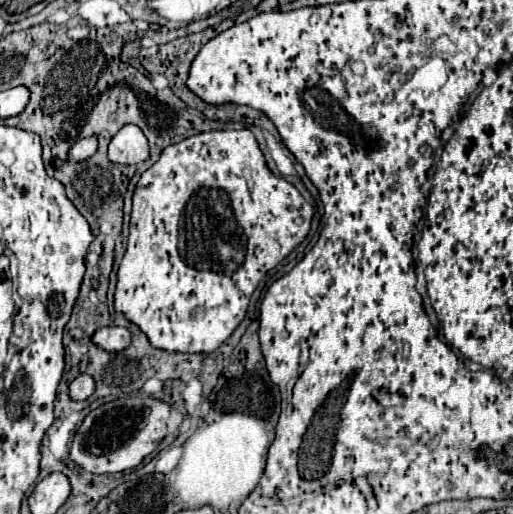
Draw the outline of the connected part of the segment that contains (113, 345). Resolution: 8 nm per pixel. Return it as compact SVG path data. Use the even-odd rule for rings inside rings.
M106 326L96 330L94 334L94 344L102 346L106 352L120 352L124 348L130 346L132 342L132 334L128 328L120 328L120 326Z

